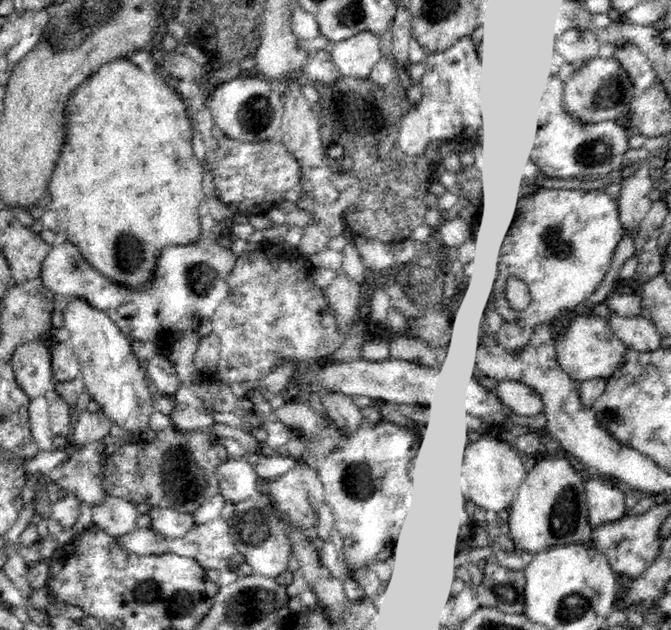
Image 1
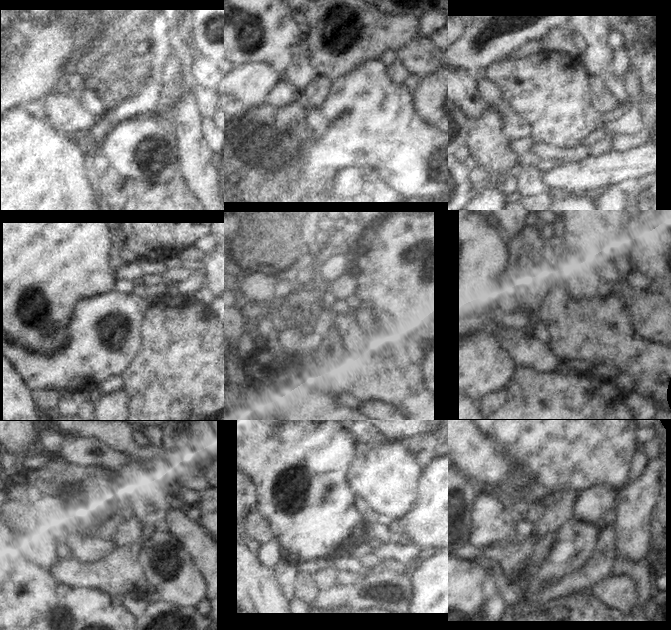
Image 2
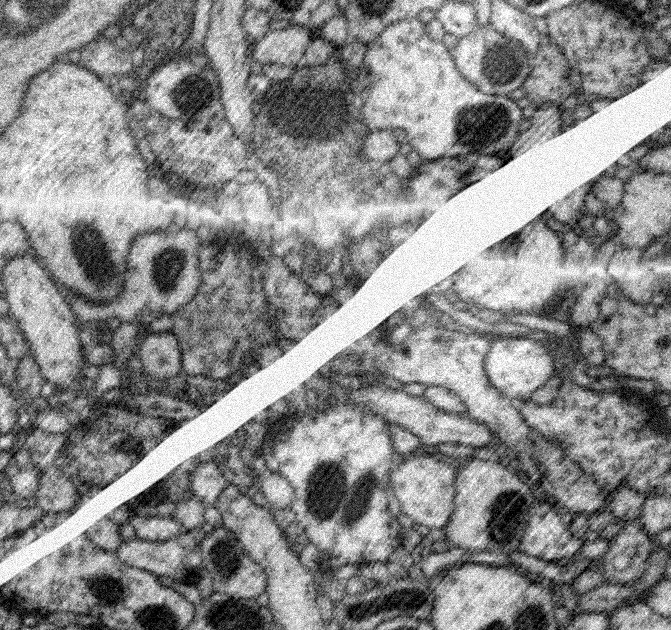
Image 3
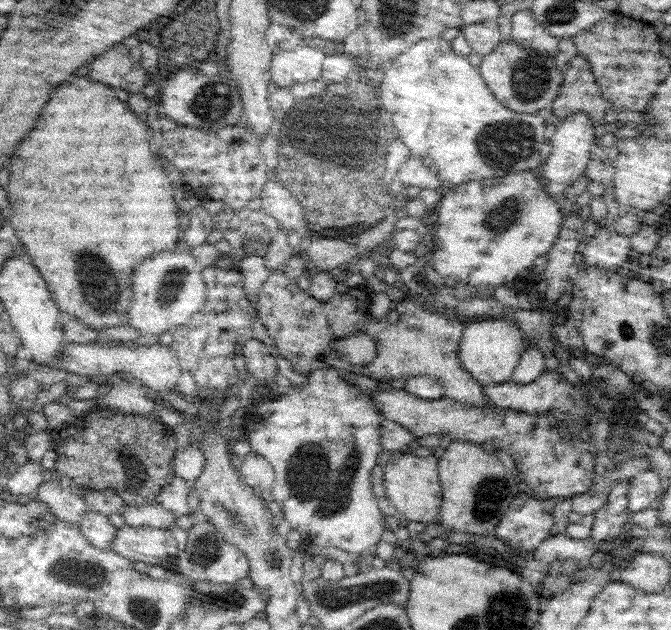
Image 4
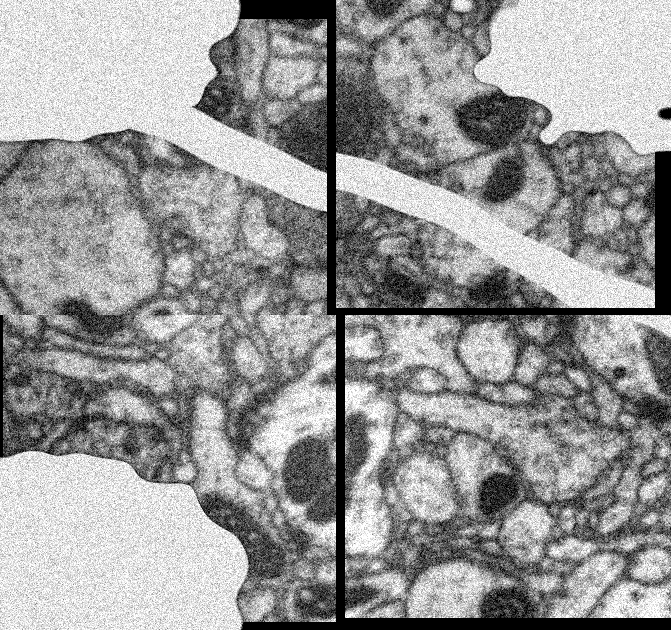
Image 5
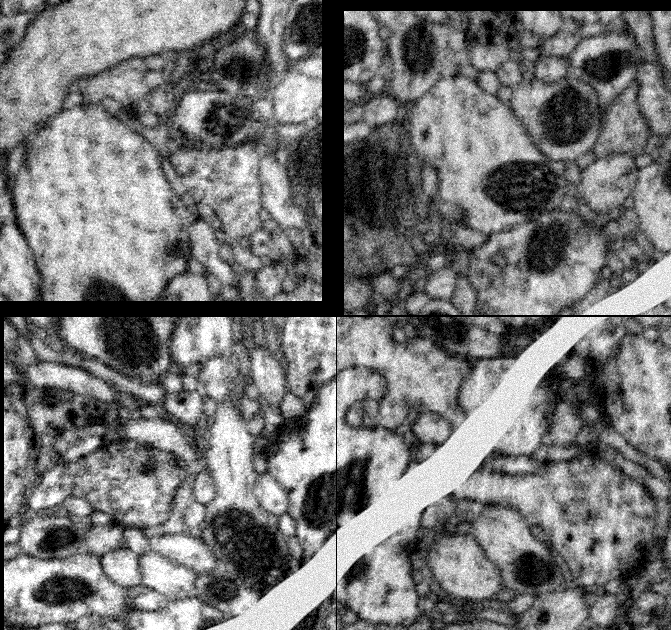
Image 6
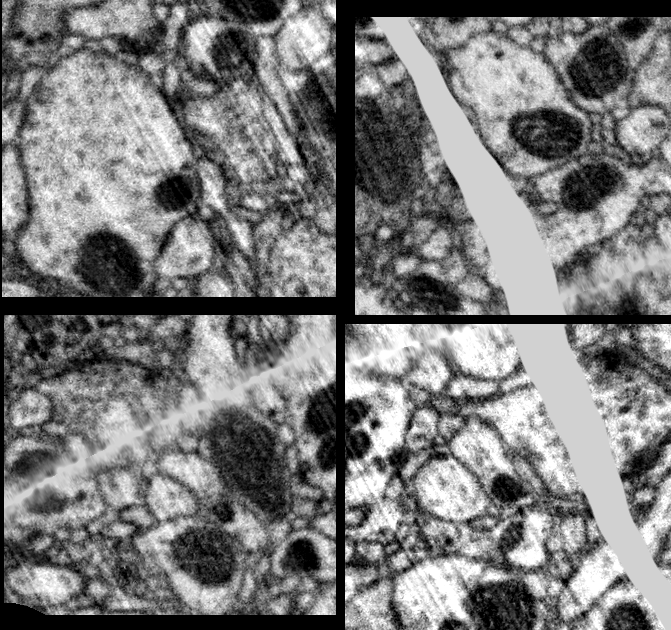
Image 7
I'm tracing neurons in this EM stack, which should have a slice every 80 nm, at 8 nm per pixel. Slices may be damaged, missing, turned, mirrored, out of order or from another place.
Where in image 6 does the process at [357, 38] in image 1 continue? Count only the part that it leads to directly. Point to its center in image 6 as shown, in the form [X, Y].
[297, 99]

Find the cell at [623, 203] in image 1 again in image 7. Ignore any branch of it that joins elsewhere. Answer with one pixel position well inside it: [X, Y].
[636, 135]

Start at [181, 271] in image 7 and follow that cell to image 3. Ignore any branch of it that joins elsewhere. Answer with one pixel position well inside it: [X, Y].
[164, 271]

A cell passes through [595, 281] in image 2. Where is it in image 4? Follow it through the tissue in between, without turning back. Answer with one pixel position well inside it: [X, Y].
[609, 252]

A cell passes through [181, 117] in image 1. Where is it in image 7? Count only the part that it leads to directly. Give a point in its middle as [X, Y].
[109, 177]

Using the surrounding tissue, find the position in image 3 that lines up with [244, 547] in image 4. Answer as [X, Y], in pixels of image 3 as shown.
[267, 565]

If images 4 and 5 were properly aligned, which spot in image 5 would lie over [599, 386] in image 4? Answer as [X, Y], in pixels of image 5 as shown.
[597, 397]

